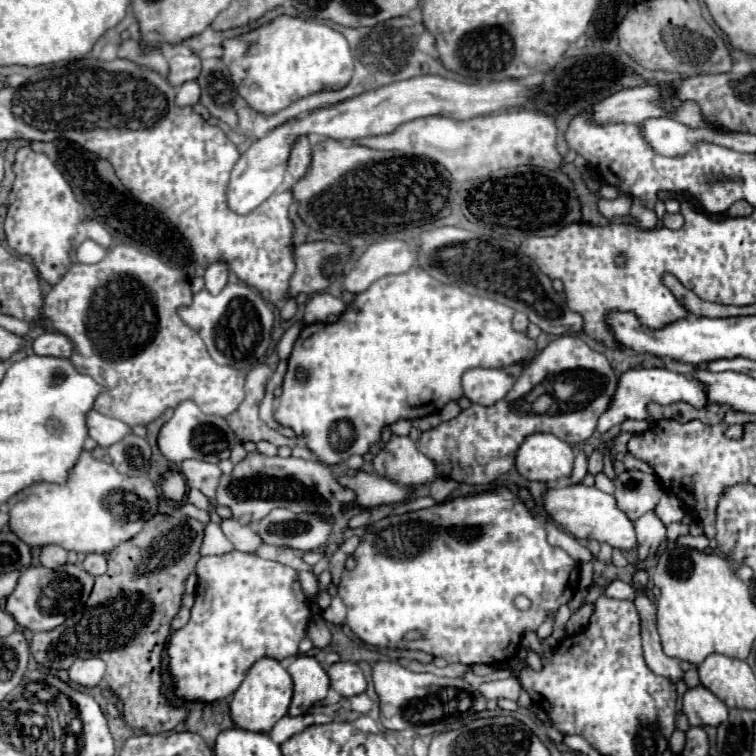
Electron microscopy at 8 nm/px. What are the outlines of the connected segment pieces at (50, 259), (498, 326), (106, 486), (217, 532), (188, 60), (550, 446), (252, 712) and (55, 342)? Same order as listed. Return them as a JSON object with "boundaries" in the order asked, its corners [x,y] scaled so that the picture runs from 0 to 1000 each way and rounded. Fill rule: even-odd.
{"boundaries":[[[[37,192],[24,197],[19,216],[21,239],[16,247],[19,269],[11,276],[5,306],[11,324],[24,337],[37,337],[53,358],[53,366],[71,377],[90,356],[93,329],[103,327],[111,316],[122,316],[135,327],[146,327],[148,316],[127,292],[108,292],[114,287],[108,271],[101,266],[93,245],[74,224],[74,218],[56,202],[45,202]]],[[[545,353],[540,361],[532,361],[532,364],[511,364],[500,372],[495,372],[481,388],[474,388],[471,396],[458,406],[458,411],[447,419],[444,427],[413,427],[399,435],[399,440],[389,456],[389,464],[381,475],[381,493],[378,493],[376,509],[373,509],[376,517],[368,528],[362,528],[362,552],[373,562],[386,565],[389,573],[402,581],[407,594],[415,597],[423,604],[423,610],[431,615],[444,615],[450,610],[463,607],[471,599],[481,602],[489,597],[489,589],[503,586],[508,565],[516,565],[519,560],[529,557],[529,554],[550,554],[550,552],[561,552],[569,546],[579,546],[590,533],[606,530],[608,525],[614,525],[608,504],[619,488],[627,488],[627,485],[664,488],[664,485],[675,485],[683,480],[698,480],[709,470],[709,451],[701,448],[696,440],[677,435],[677,419],[680,419],[680,409],[672,409],[672,403],[661,403],[659,398],[651,398],[646,393],[622,390],[603,377],[587,377],[587,374],[577,372],[574,366],[569,366],[566,361],[561,361],[561,356],[556,356],[556,353]],[[394,491],[405,493],[405,504],[394,501]]],[[[108,597],[103,615],[93,623],[85,642],[48,639],[11,663],[13,671],[13,700],[40,724],[48,721],[79,721],[87,729],[101,731],[146,731],[153,721],[172,716],[185,705],[185,700],[209,679],[209,649],[196,631],[167,631],[156,626],[148,615],[127,610],[116,597]]],[[[275,692],[270,700],[270,718],[265,734],[296,734],[307,729],[307,718],[296,710],[291,694]]],[[[230,73],[225,78],[225,110],[230,115],[238,115],[246,107],[254,107],[265,99],[265,78],[262,73]]],[[[704,573],[683,597],[683,620],[698,636],[730,639],[751,631],[757,612],[757,591],[730,573]]],[[[349,869],[331,882],[331,888],[325,890],[325,898],[312,911],[304,927],[307,954],[320,964],[354,970],[365,959],[365,954],[370,954],[381,943],[386,919],[389,919],[389,903],[386,903],[384,890],[373,882],[370,874]]],[[[56,440],[45,454],[45,467],[48,470],[69,470],[69,472],[93,472],[98,459],[95,451],[82,443],[82,440]]]]}

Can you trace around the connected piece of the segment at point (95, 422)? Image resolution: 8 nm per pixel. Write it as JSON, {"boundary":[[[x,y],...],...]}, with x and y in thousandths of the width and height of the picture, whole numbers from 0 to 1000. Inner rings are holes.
{"boundary":[[[119,544],[116,549],[116,570],[124,583],[130,583],[132,591],[146,591],[153,583],[161,583],[167,575],[175,573],[175,565],[169,565],[164,557],[135,549],[130,544]]]}

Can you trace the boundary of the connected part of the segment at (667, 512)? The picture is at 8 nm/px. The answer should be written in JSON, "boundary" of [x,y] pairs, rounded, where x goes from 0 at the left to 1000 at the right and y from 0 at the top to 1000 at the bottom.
{"boundary":[[[878,655],[873,660],[873,665],[868,668],[868,679],[878,689],[878,694],[892,692],[892,689],[902,689],[902,684],[907,681],[905,668],[899,668],[899,660],[889,657],[889,655]]]}

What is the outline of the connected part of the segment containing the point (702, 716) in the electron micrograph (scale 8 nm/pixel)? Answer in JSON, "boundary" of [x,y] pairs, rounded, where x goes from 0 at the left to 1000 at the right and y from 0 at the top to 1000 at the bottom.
{"boundary":[[[929,906],[921,911],[910,911],[905,917],[902,940],[907,943],[913,959],[918,962],[931,962],[931,959],[950,962],[963,951],[960,933]]]}

